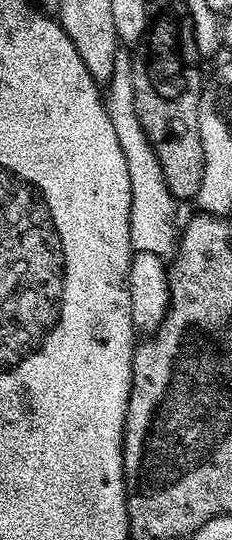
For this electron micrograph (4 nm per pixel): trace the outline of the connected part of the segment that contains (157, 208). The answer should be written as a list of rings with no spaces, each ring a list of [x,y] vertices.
[[[120,52],[116,56],[114,71],[104,90],[104,105],[108,112],[108,120],[112,120],[112,129],[116,131],[120,152],[124,152],[124,161],[128,164],[128,184],[131,188],[130,245],[137,252],[152,252],[166,256],[176,246],[176,199],[172,192],[168,192],[168,184],[164,184],[160,160],[156,160],[156,152],[150,147],[144,128],[140,128],[140,120],[136,116],[130,59],[131,55],[126,52]]]

